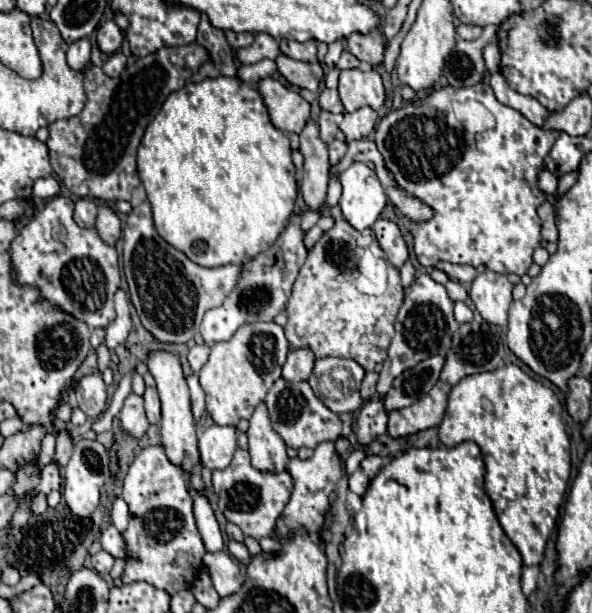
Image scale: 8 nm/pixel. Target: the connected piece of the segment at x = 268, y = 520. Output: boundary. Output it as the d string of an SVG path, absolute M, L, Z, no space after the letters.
M237 447L231 465L227 469L213 471L213 489L219 497L219 509L223 511L225 519L235 523L247 537L261 539L275 533L275 523L291 497L293 479L287 471L267 473L255 469L249 461L247 449Z

